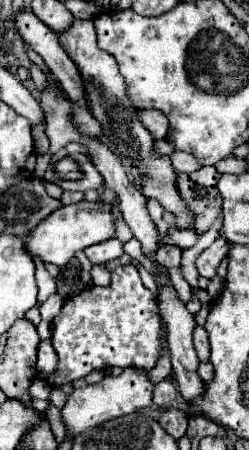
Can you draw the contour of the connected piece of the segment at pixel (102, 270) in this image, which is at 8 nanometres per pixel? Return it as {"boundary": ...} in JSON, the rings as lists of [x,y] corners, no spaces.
{"boundary":[[[92,267],[92,281],[94,285],[100,285],[100,287],[106,287],[110,283],[110,271],[106,267]]]}

